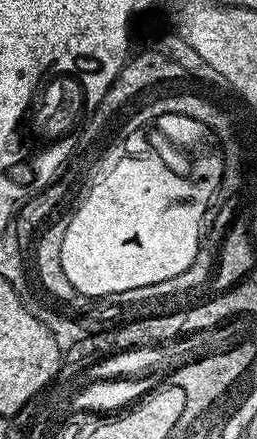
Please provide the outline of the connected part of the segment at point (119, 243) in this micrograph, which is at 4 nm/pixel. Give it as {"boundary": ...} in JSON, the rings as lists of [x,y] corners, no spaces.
{"boundary":[[[165,113],[145,127],[135,130],[127,139],[133,149],[111,167],[88,189],[89,197],[65,224],[61,239],[61,265],[67,282],[78,297],[111,298],[123,290],[135,290],[159,282],[167,282],[183,274],[203,243],[205,211],[215,200],[215,193],[224,174],[224,156],[213,130],[195,118],[181,113]]]}

